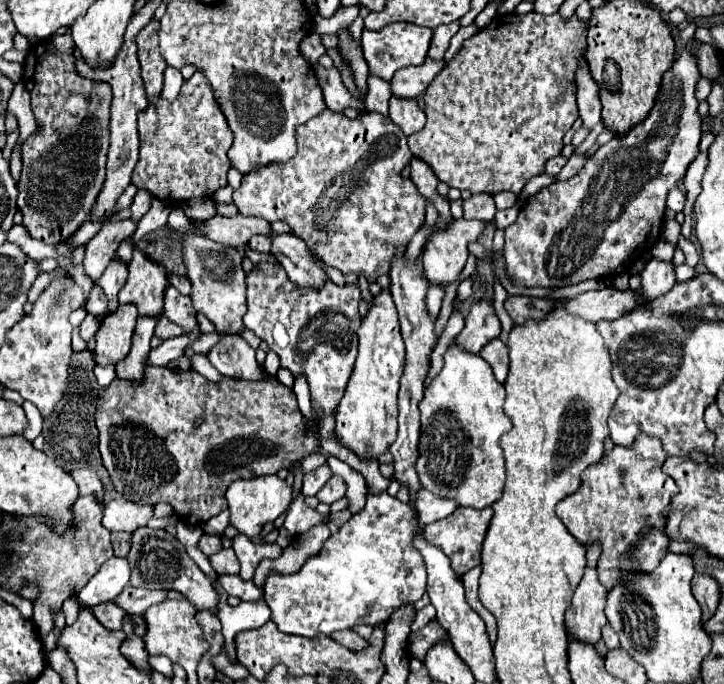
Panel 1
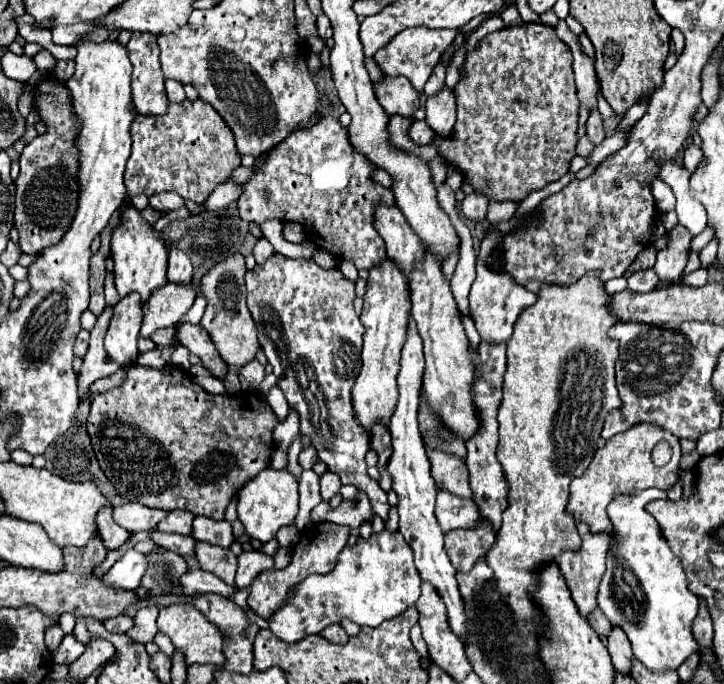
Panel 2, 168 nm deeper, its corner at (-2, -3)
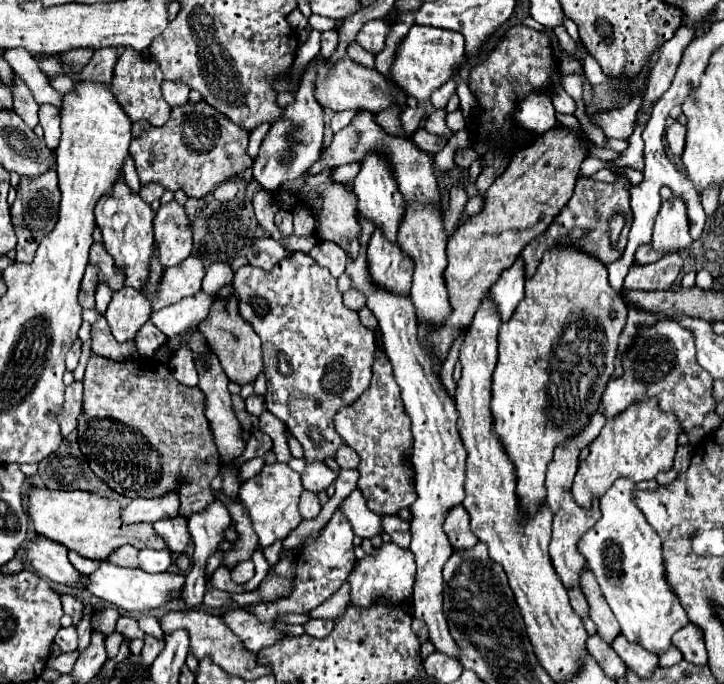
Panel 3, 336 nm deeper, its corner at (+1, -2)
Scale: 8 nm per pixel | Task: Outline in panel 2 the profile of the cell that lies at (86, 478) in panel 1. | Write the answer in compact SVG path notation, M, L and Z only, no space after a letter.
M103 507L103 509L99 511L99 515L97 515L99 535L103 537L103 543L107 545L107 551L119 549L119 547L123 547L123 545L131 539L131 535L129 535L123 527L115 525L115 521L113 521L113 517L111 517L111 511L113 511L111 507Z

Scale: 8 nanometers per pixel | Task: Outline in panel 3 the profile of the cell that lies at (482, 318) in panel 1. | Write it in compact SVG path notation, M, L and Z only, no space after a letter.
M518 260L516 264L512 264L512 268L504 270L498 282L490 288L488 296L494 300L500 320L508 322L518 302L524 298L524 264L520 264Z

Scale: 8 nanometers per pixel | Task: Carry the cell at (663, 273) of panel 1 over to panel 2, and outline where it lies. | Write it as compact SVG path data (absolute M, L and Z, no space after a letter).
M675 225L667 233L667 239L669 243L665 249L661 249L661 253L657 253L657 263L655 263L655 271L661 283L665 285L679 281L689 259L693 235L683 225Z

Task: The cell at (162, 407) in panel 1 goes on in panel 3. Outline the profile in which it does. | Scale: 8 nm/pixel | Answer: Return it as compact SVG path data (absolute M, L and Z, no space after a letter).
M90 356L84 374L84 408L78 416L78 444L96 476L130 500L160 498L176 492L180 498L180 514L188 518L196 512L204 512L216 498L210 482L220 474L222 460L206 418L204 392L198 386L180 384L166 364L152 358L112 362Z

